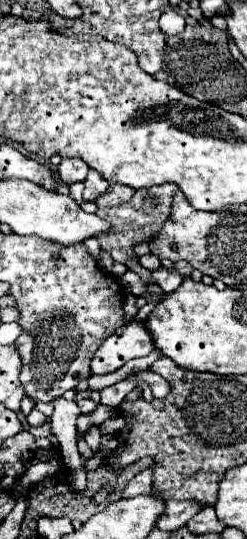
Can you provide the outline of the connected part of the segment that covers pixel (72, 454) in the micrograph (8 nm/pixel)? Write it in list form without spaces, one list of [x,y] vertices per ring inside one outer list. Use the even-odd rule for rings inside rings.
[[[54,399],[54,413],[50,421],[52,434],[60,441],[60,455],[62,463],[66,463],[68,469],[80,469],[86,465],[86,461],[80,457],[76,447],[77,419],[80,417],[80,407],[74,401],[66,399]]]

